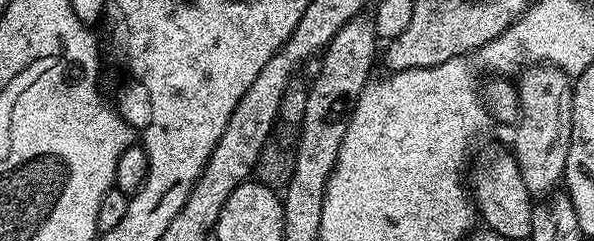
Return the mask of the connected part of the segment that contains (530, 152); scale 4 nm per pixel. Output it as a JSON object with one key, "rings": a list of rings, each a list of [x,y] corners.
{"rings":[[[539,63],[517,74],[516,84],[520,111],[512,129],[512,152],[520,167],[524,187],[528,187],[535,198],[542,199],[553,194],[563,184],[566,176],[568,147],[572,139],[572,77],[556,65]]]}

